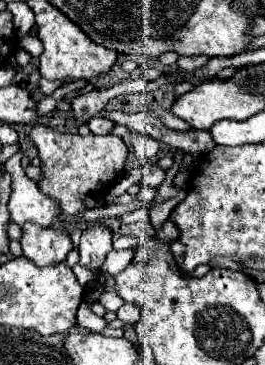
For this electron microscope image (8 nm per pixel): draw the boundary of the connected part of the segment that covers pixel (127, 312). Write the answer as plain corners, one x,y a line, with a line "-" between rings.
126,303
118,309
116,317
118,317
120,321
124,321
126,327
134,327
134,325
138,325
138,321
140,321
138,309
134,309
134,305
126,305

